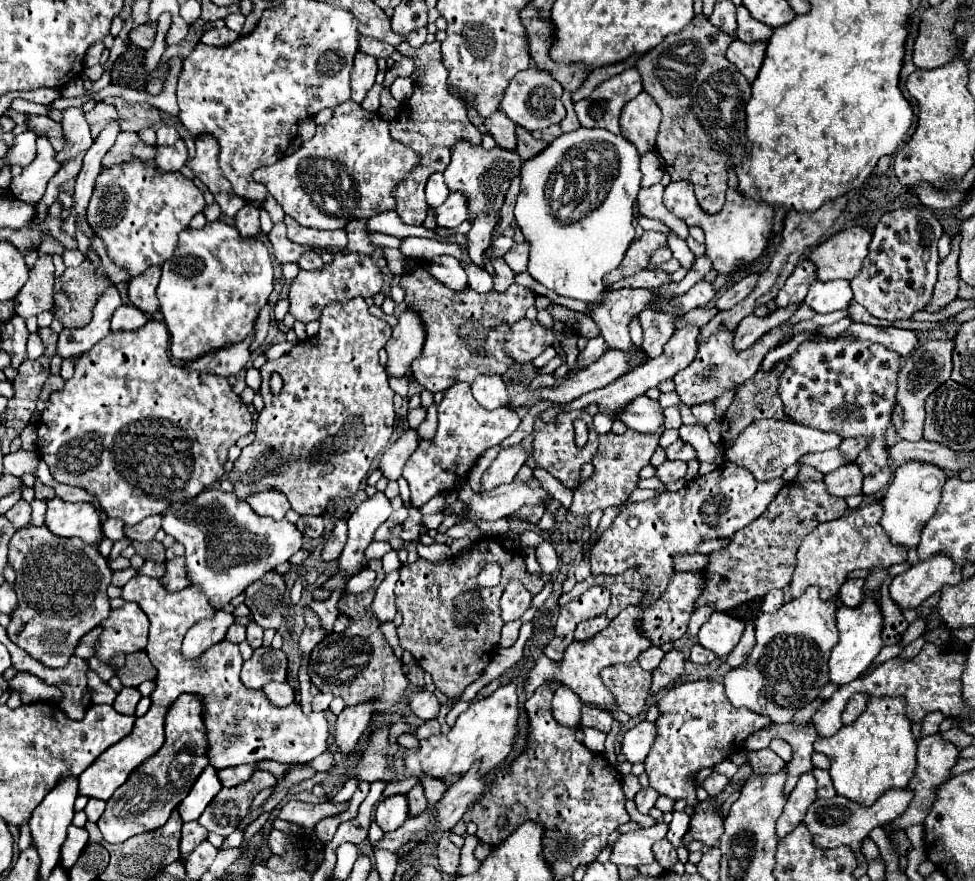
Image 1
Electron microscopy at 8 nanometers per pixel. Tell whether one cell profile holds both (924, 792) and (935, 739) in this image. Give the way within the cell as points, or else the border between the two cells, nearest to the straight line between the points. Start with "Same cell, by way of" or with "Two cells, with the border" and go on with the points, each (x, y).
Same cell, by way of (932, 778)

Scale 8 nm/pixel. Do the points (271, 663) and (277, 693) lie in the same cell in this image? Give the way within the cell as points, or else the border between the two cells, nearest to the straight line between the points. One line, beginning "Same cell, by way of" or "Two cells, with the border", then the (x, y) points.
Two cells, with the border (263, 689), (263, 686), (265, 684), (269, 684), (269, 682), (283, 683), (289, 680)

